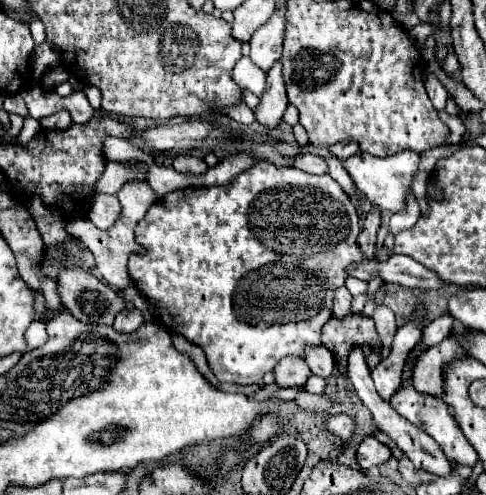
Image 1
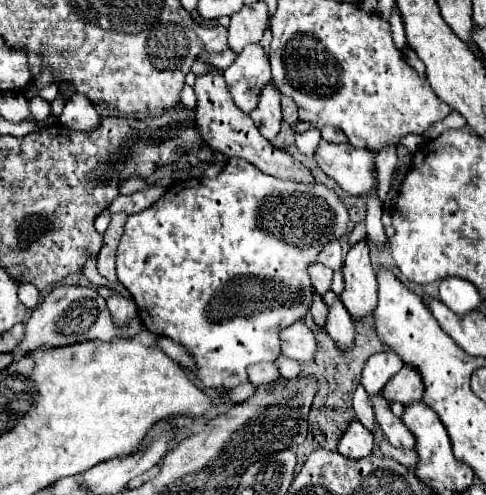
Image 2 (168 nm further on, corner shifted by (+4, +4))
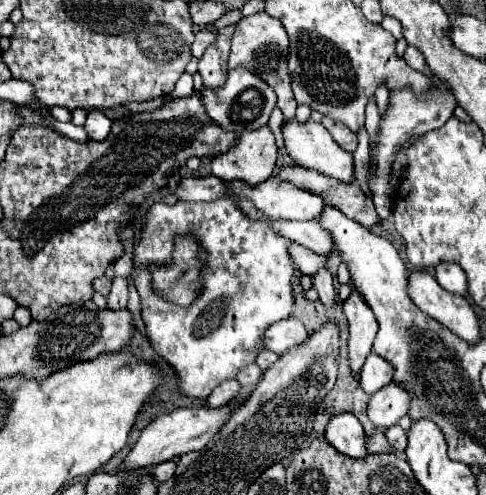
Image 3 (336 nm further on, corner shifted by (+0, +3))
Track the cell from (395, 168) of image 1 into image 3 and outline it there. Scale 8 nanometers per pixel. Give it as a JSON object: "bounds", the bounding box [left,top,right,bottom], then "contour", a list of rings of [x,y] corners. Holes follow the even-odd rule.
{"bounds":[282,120,354,184],"contour":[[[284,120],[282,124],[282,132],[284,132],[284,144],[286,144],[286,152],[294,158],[296,164],[316,170],[324,176],[336,178],[340,182],[352,184],[354,182],[354,156],[350,152],[346,152],[344,148],[340,148],[334,138],[330,136],[330,132],[314,120],[308,120],[304,124],[300,124],[298,120]]]}

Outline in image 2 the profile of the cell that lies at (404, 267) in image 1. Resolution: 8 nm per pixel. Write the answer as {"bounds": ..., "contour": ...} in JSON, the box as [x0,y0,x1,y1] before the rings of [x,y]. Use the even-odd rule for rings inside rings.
{"bounds":[318,241,342,271],"contour":[[[338,241],[328,243],[328,245],[318,253],[318,261],[324,263],[326,267],[334,269],[334,271],[340,271],[340,269],[342,269],[342,251],[340,251],[340,243],[338,243]]]}

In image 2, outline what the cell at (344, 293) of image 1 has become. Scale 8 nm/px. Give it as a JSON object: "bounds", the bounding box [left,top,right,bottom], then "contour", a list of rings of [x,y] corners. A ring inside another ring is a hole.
{"bounds":[308,261,332,295],"contour":[[[320,261],[310,263],[308,271],[310,271],[310,279],[312,279],[312,285],[318,291],[318,295],[326,293],[330,289],[330,283],[332,283],[332,271],[326,265],[322,265]]]}

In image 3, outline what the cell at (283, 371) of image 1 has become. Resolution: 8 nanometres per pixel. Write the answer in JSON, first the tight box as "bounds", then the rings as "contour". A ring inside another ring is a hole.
{"bounds":[238,364,262,390],"contour":[[[248,364],[246,368],[242,368],[242,372],[238,372],[238,382],[242,384],[244,390],[252,390],[258,382],[260,382],[262,370],[256,364]]]}

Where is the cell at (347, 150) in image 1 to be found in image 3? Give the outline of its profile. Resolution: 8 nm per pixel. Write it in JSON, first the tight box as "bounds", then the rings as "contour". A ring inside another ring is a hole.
{"bounds":[322,116,358,152],"contour":[[[326,116],[322,118],[322,124],[326,126],[326,130],[332,134],[332,138],[334,138],[344,150],[348,150],[348,152],[354,152],[354,150],[356,150],[358,140],[356,140],[354,132],[350,132],[350,128],[346,128],[342,122],[330,120],[330,118],[326,118]]]}

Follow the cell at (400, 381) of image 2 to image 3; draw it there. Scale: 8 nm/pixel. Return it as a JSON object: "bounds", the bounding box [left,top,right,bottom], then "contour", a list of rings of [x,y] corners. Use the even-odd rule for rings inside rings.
{"bounds":[368,382,412,430],"contour":[[[390,382],[388,386],[380,388],[372,398],[368,406],[368,416],[376,424],[376,428],[386,430],[394,426],[410,408],[412,394],[406,392],[402,384]]]}

